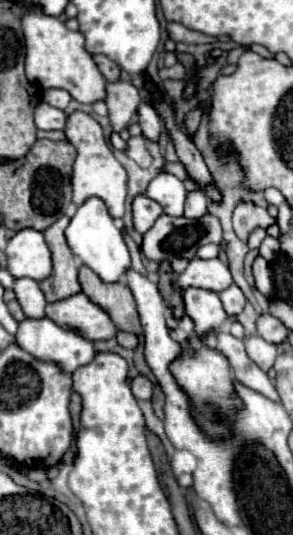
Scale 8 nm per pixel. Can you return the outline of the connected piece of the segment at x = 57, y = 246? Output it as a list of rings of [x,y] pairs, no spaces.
[[[63,216],[43,232],[53,256],[53,272],[49,276],[51,288],[41,288],[47,302],[63,300],[81,292],[81,286],[77,280],[77,262],[63,236],[67,224],[69,224],[69,218]]]

